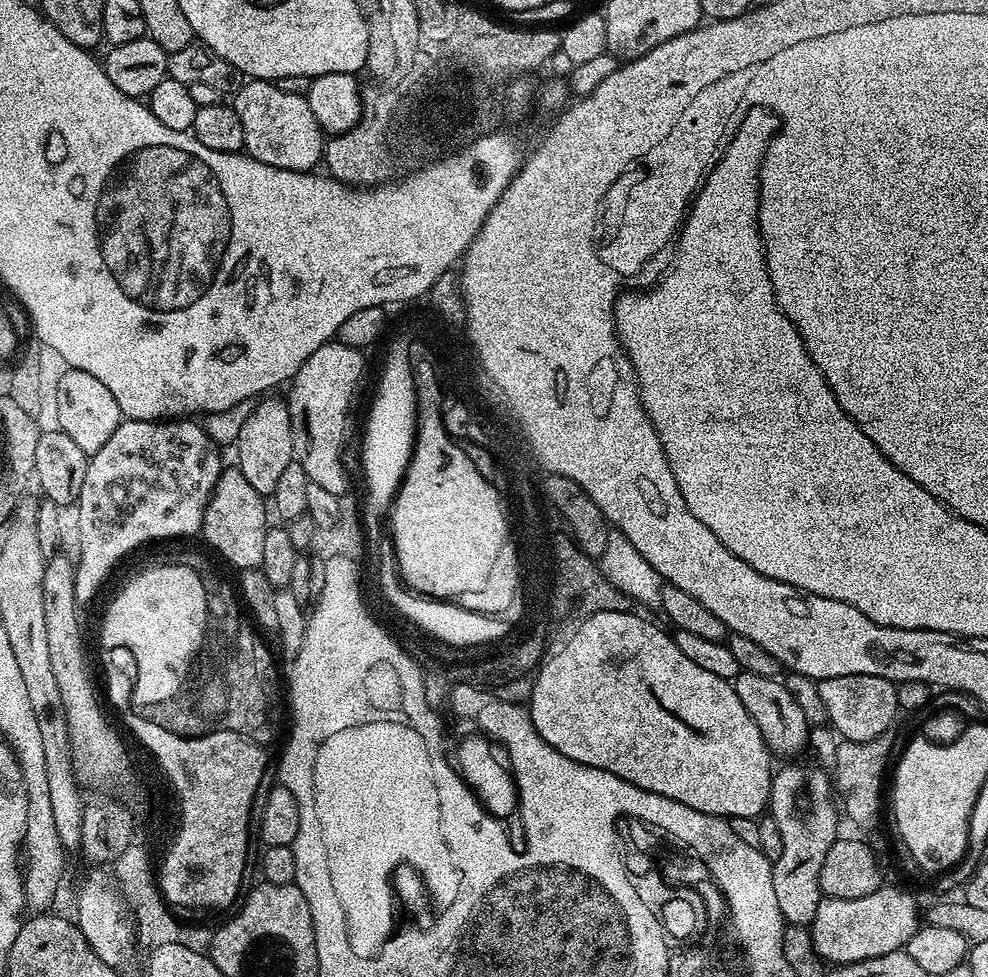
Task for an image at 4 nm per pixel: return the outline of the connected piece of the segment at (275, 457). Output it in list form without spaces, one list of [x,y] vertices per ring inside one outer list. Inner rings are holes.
[[[276,394],[261,399],[253,407],[250,418],[246,418],[246,423],[242,426],[242,434],[234,445],[234,451],[236,451],[237,460],[235,463],[246,478],[246,482],[250,482],[250,486],[254,486],[254,490],[258,490],[260,496],[271,497],[281,475],[286,471],[286,466],[290,466],[290,462],[294,459],[292,423],[287,399],[280,397],[279,400]]]

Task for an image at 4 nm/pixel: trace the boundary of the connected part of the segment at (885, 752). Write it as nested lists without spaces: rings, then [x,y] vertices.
[[[891,731],[878,734],[878,738],[870,738],[870,742],[854,742],[844,740],[836,748],[836,757],[832,760],[830,775],[834,781],[834,792],[842,805],[842,812],[856,824],[864,828],[872,828],[880,820],[880,795],[885,795],[884,771],[889,771],[892,756]]]

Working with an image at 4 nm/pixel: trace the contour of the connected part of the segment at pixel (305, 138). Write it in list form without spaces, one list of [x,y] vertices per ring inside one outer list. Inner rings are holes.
[[[249,79],[235,92],[234,107],[238,118],[242,118],[243,151],[247,155],[258,162],[295,172],[315,169],[315,164],[321,163],[326,134],[310,111],[307,95],[288,94],[271,80]]]

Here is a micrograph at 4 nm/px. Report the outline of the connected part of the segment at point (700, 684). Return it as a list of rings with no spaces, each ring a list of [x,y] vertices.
[[[594,613],[581,620],[558,652],[540,665],[530,707],[538,734],[574,762],[606,770],[694,810],[725,818],[759,817],[770,804],[774,757],[754,726],[754,718],[746,714],[746,706],[729,681],[690,662],[669,633],[634,613]]]

